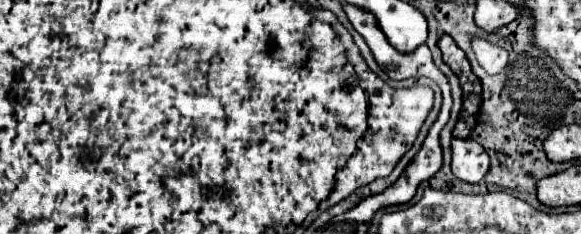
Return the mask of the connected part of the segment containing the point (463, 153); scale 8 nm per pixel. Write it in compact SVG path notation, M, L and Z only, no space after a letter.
M472 138L452 140L452 172L456 178L468 184L478 184L486 176L488 168L490 158L478 142Z

